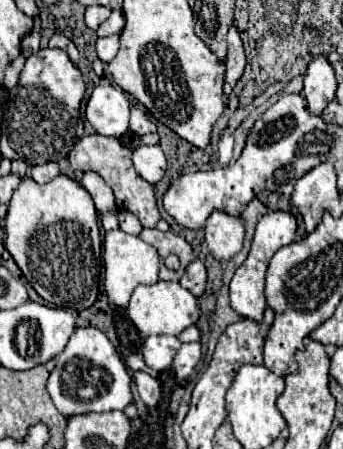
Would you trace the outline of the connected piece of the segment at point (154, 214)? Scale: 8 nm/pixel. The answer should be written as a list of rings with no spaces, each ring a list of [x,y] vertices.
[[[92,134],[92,136],[84,136],[68,154],[70,160],[70,168],[74,172],[96,172],[104,178],[104,182],[112,188],[114,196],[116,196],[116,206],[118,210],[128,210],[132,212],[142,226],[146,228],[154,228],[156,222],[160,220],[160,212],[158,212],[158,204],[156,204],[156,196],[154,196],[154,186],[150,182],[146,182],[132,164],[132,150],[126,148],[124,144],[120,144],[118,138],[110,138],[110,136],[100,136],[100,134]]]

